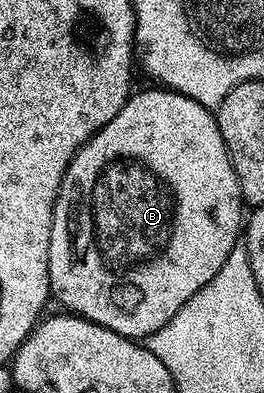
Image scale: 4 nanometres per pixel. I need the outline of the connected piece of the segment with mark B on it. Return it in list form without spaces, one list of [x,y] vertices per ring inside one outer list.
[[[149,86],[146,92],[134,91],[129,101],[87,141],[71,158],[53,207],[51,222],[51,250],[49,251],[49,291],[54,301],[62,304],[74,316],[82,316],[84,320],[95,322],[107,330],[115,330],[115,334],[127,336],[130,340],[140,341],[149,337],[155,330],[162,328],[167,321],[175,318],[179,306],[191,298],[215,274],[219,274],[219,266],[227,262],[233,248],[239,242],[243,232],[243,201],[239,190],[239,178],[235,174],[235,166],[229,157],[227,146],[223,142],[223,134],[219,132],[216,115],[205,108],[195,98],[184,96],[164,86]]]

